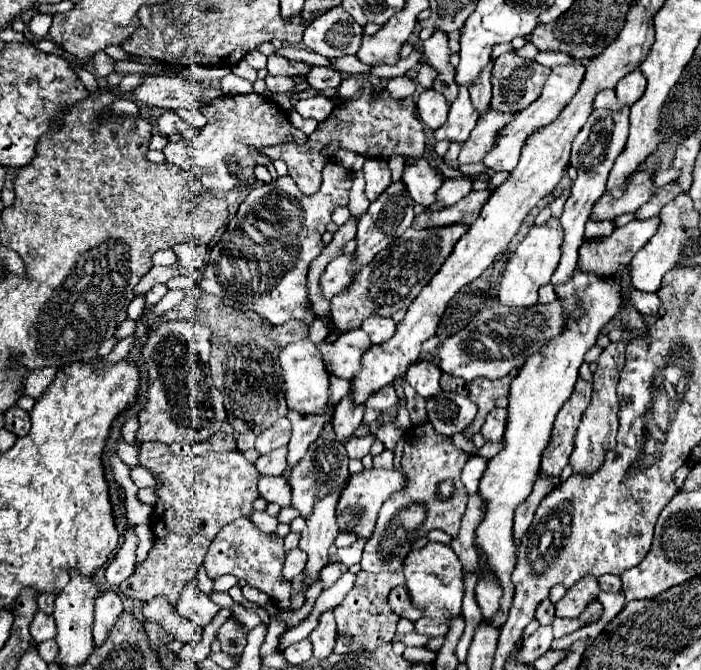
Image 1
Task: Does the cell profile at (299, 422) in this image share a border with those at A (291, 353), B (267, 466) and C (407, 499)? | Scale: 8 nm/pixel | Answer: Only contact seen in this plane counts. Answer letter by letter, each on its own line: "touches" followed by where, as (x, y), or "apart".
A: touches (310, 413)
B: touches (286, 461)
C: apart

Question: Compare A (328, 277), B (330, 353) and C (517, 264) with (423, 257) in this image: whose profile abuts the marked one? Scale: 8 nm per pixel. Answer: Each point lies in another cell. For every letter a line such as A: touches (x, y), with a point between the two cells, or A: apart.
A: touches (344, 287)
B: touches (349, 330)
C: apart

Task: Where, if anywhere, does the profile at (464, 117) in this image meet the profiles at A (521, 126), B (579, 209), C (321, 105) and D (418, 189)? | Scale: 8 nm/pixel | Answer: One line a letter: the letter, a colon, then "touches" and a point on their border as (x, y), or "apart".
A: apart
B: apart
C: apart
D: apart

